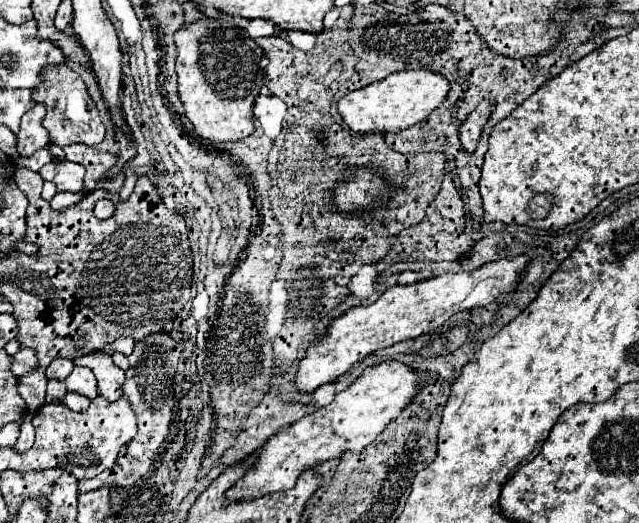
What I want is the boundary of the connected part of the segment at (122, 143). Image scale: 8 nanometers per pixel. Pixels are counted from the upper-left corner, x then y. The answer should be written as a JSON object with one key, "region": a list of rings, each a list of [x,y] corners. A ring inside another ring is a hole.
{"region":[[[115,134],[115,138],[117,138],[117,142],[119,142],[119,148],[121,148],[121,156],[119,156],[119,162],[113,167],[113,170],[109,174],[107,174],[107,178],[111,178],[111,176],[115,176],[119,170],[123,168],[123,164],[129,160],[129,158],[133,158],[135,154],[137,154],[137,150],[135,150],[135,142],[133,140],[129,140],[125,134]]]}

